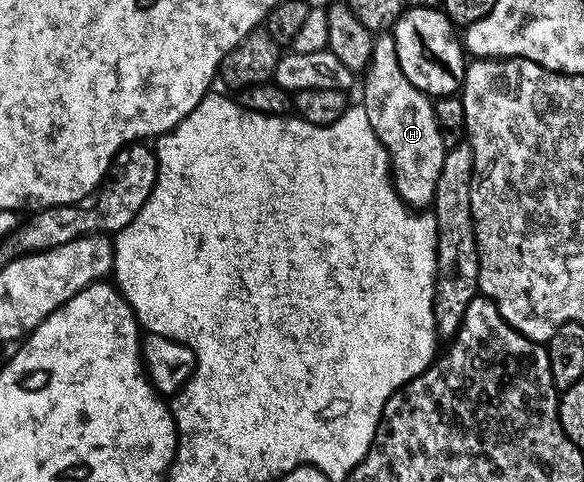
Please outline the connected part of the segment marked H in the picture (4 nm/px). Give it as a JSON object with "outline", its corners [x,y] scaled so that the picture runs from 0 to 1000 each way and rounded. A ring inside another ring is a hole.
{"outline":[[[652,68],[639,83],[639,108],[632,141],[622,149],[625,164],[625,207],[622,220],[635,251],[635,268],[649,284],[666,322],[666,342],[673,365],[673,390],[697,427],[709,434],[728,434],[740,423],[745,409],[745,384],[752,384],[752,357],[759,351],[759,326],[764,301],[752,276],[752,259],[745,259],[745,234],[736,199],[717,187],[704,168],[697,168],[697,151],[683,143],[683,118],[676,110],[676,85],[671,71]]]}

